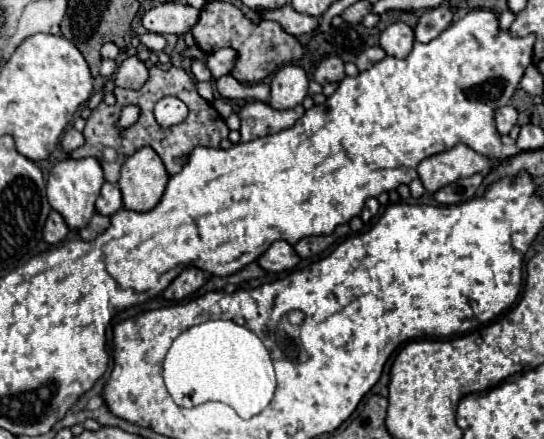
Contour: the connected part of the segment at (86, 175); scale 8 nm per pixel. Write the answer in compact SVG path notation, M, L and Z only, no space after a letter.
M67 158L51 168L47 178L47 200L51 208L63 216L73 234L77 234L83 226L87 226L91 216L95 214L95 200L99 196L103 182L105 182L103 170L95 158L81 158L81 160Z

